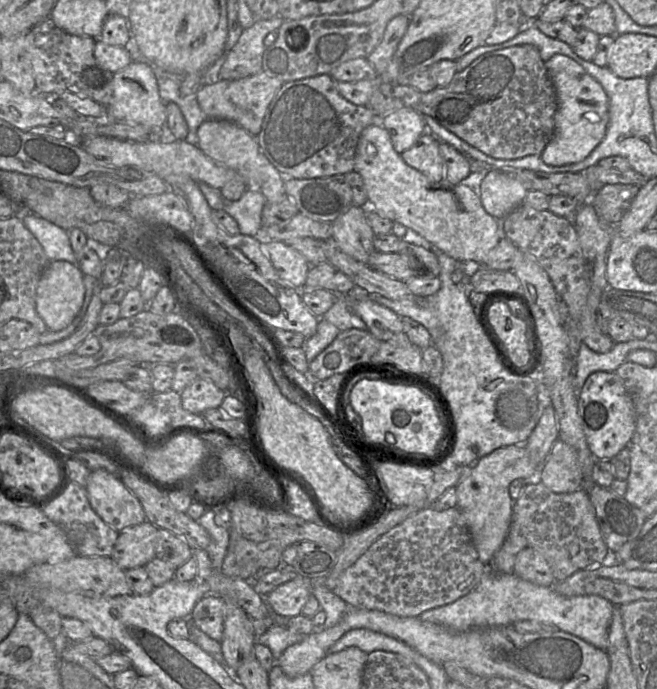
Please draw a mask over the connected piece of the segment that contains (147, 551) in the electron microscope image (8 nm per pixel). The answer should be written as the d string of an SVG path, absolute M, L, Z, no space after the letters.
M148 520L119 532L111 557L123 570L144 567L156 557L158 527Z

